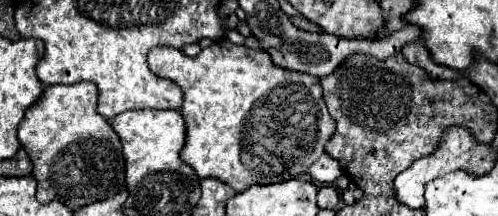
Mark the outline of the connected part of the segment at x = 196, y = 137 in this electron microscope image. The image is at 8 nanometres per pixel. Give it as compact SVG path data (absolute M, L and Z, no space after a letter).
M219 38L195 58L185 56L177 48L157 46L149 52L147 64L153 74L175 82L183 90L183 106L179 110L187 128L185 146L181 150L183 162L189 164L199 178L217 178L237 192L243 192L253 184L273 184L301 178L307 168L323 156L323 146L335 132L335 120L327 112L319 78L283 70L261 50Z

